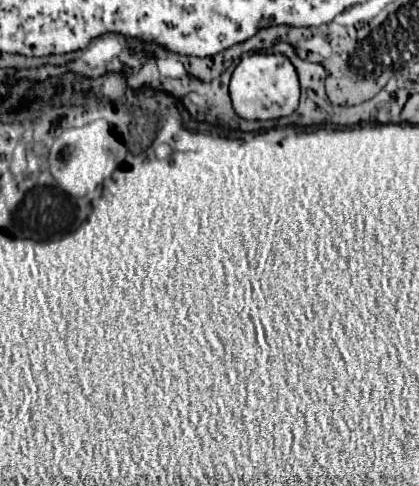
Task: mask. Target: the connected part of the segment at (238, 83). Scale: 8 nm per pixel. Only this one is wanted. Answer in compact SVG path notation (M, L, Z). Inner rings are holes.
M252 53L240 59L230 79L230 97L234 111L244 119L280 119L296 111L300 85L294 65L284 55L274 53Z

